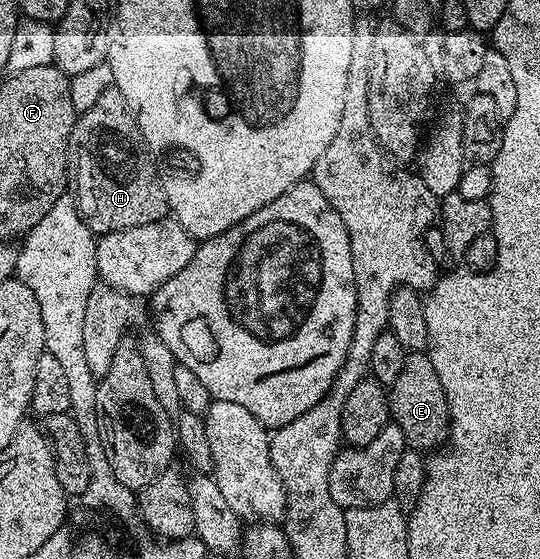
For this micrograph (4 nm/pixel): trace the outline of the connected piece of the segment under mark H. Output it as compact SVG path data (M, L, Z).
M116 87L103 91L91 111L80 114L73 124L71 138L71 181L77 184L75 200L81 217L94 235L139 227L141 224L155 223L170 216L167 195L161 186L157 171L157 162L145 146L143 135L139 131L137 116L129 110L127 99Z

